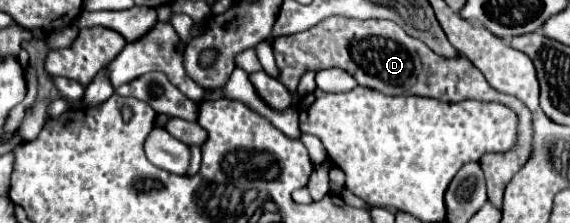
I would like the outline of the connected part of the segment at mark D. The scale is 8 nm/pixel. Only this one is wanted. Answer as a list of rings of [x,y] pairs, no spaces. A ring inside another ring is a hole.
[[[329,17],[317,23],[315,27],[279,37],[273,43],[275,63],[279,67],[279,81],[291,91],[293,105],[299,103],[297,85],[303,73],[321,71],[329,67],[341,67],[357,79],[359,85],[375,89],[383,95],[419,95],[433,97],[445,103],[457,103],[465,99],[477,101],[499,101],[511,107],[519,115],[519,141],[507,153],[487,153],[483,155],[481,169],[487,179],[487,195],[495,207],[503,203],[503,191],[511,177],[531,159],[533,155],[533,125],[531,111],[517,97],[495,91],[483,77],[483,73],[465,57],[445,59],[435,55],[425,43],[409,37],[397,23],[385,19],[349,19],[349,17]]]

